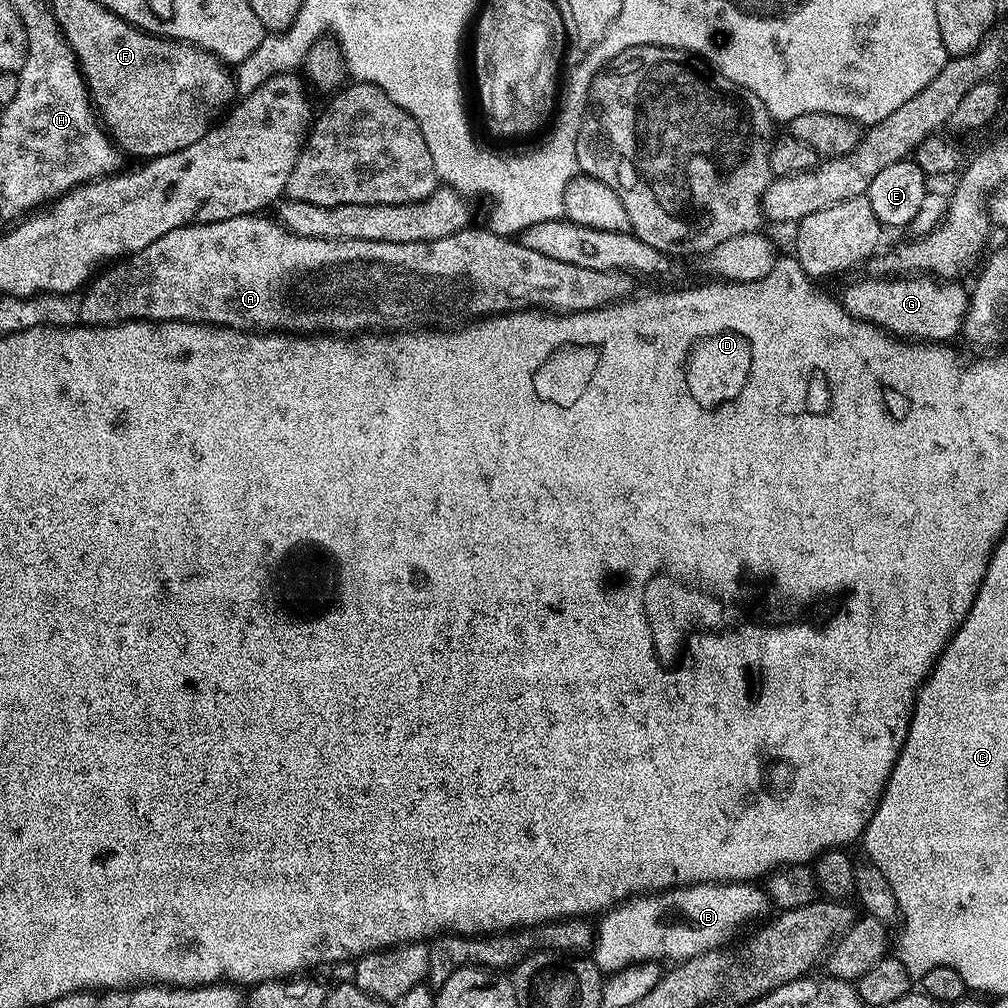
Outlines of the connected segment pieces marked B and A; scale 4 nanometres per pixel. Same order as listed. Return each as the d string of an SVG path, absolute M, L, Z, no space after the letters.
M721 882L718 884L686 884L655 894L636 894L619 903L599 917L600 925L594 928L594 963L601 973L621 972L632 964L649 962L683 962L691 956L719 949L723 940L732 936L735 928L743 926L747 920L756 920L767 908L770 897L756 882Z
M253 214L250 216L235 216L234 218L226 218L225 220L219 220L218 222L210 222L209 224L187 224L185 228L179 228L178 230L170 230L170 234L162 234L162 238L158 238L154 242L150 242L150 246L146 246L141 252L134 252L131 256L121 259L119 262L113 263L112 268L109 272L101 271L99 275L95 277L83 289L82 297L84 296L84 301L79 301L78 304L78 316L85 325L88 326L99 326L101 324L125 324L127 320L185 320L191 324L215 324L218 328L238 328L242 332L275 332L277 330L285 334L356 334L361 330L408 330L413 327L412 324L415 322L419 316L425 316L426 319L432 320L435 316L448 316L452 312L452 308L460 316L468 316L464 318L484 318L489 314L503 314L506 312L511 312L513 310L519 309L523 306L528 310L551 310L556 314L567 314L569 312L589 312L591 308L602 308L606 304L610 304L619 301L621 298L627 297L629 293L633 291L632 280L633 277L626 272L607 272L606 270L590 270L589 268L583 268L582 266L570 266L570 262L558 262L554 258L546 258L546 254L538 254L538 250L530 250L524 247L523 243L516 241L512 238L507 238L504 236L497 236L495 232L491 230L485 230L483 227L475 228L475 226L469 226L463 228L461 232L455 232L450 234L446 238L438 238L437 240L432 240L430 242L406 242L405 244L395 244L394 242L366 242L365 240L327 240L326 238L306 238L305 236L299 236L293 232L288 231L283 224L277 222L275 219L266 220L266 216L262 214Z

